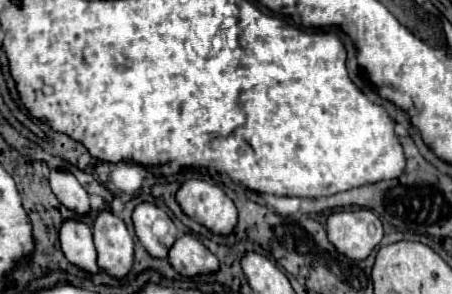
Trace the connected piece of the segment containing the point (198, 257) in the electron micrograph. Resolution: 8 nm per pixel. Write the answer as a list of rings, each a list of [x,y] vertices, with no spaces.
[[[183,235],[169,251],[169,263],[185,277],[207,275],[219,271],[217,257],[193,235]]]

